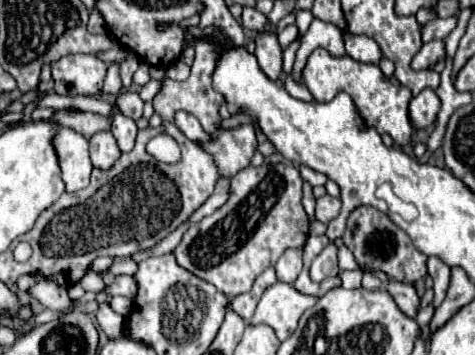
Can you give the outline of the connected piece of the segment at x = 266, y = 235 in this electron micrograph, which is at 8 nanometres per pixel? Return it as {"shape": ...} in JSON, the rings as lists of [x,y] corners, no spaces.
{"shape":[[[283,163],[277,165],[261,165],[261,167],[247,167],[239,171],[231,179],[231,197],[229,201],[217,209],[213,215],[205,217],[203,221],[189,227],[189,231],[183,235],[183,241],[175,247],[175,259],[181,267],[197,275],[199,279],[213,283],[221,293],[225,293],[227,299],[247,293],[255,281],[255,277],[265,271],[267,267],[273,267],[285,249],[289,247],[303,247],[309,235],[309,219],[303,209],[303,191],[301,191],[303,179],[297,171],[297,167],[289,167]]]}

